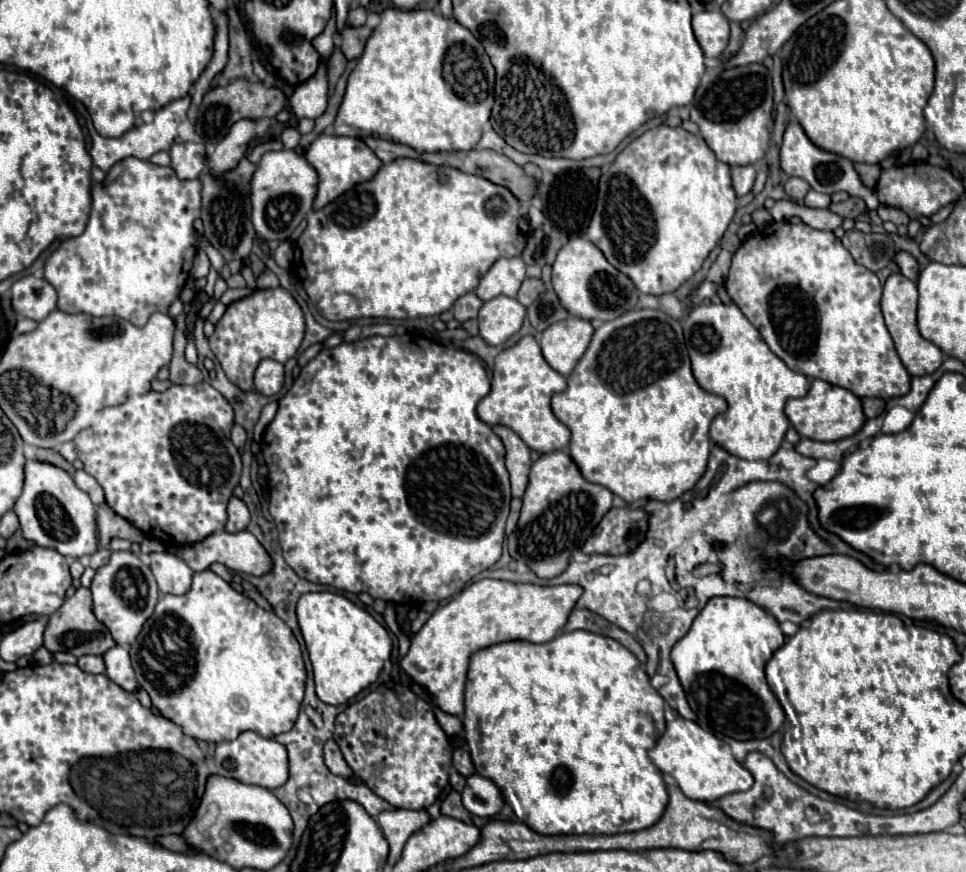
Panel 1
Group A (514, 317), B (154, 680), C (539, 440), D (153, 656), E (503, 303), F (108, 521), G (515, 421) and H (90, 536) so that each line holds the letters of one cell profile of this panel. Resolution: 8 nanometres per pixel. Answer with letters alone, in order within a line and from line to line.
A E
B D
C G
F
H

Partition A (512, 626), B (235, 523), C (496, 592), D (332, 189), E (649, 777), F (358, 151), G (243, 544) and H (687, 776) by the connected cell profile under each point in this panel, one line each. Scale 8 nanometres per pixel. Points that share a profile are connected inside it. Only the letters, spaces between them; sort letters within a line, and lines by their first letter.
A C
B
D F
E
G
H

